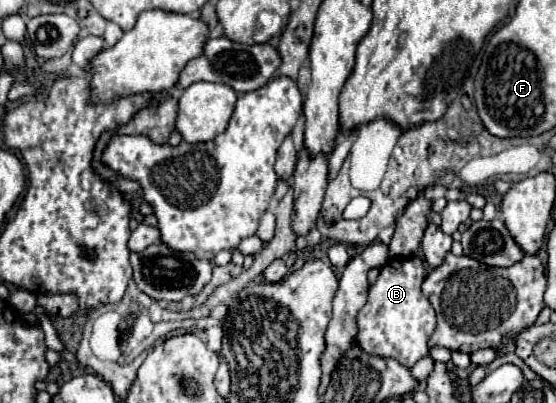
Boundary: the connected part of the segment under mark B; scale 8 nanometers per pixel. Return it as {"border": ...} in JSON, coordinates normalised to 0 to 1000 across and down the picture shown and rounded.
{"border":[[[743,633],[743,638],[707,638],[696,648],[685,672],[678,697],[664,712],[664,737],[656,762],[642,777],[642,856],[664,876],[664,881],[682,881],[682,886],[707,886],[728,911],[743,911],[754,891],[772,881],[772,836],[782,816],[782,777],[764,732],[757,727],[757,702],[764,692],[764,663],[761,663],[761,638]]]}

